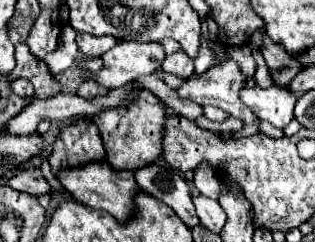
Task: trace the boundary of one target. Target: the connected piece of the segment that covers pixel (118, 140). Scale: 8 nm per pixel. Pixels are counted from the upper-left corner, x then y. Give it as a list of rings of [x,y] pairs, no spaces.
[[[145,89],[133,101],[133,105],[125,109],[105,109],[99,113],[99,117],[102,124],[99,133],[105,145],[107,163],[115,171],[135,171],[139,167],[149,165],[151,161],[155,163],[155,159],[161,155],[161,129],[165,123],[165,107],[151,91]]]

